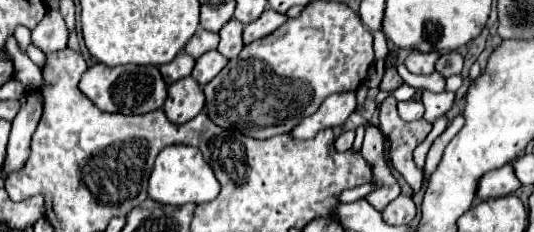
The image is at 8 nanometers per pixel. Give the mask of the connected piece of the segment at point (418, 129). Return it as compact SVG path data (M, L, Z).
M389 96L381 104L379 126L385 136L391 140L391 160L393 166L403 174L407 184L413 188L413 194L421 190L423 172L413 162L413 150L427 138L431 132L431 124L427 120L405 122L397 114L397 100Z

